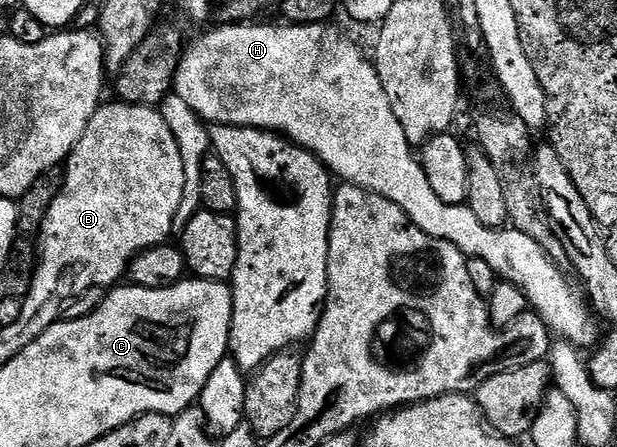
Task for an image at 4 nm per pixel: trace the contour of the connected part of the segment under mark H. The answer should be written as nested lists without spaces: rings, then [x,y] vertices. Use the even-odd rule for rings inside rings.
[[[261,22],[223,24],[205,30],[209,32],[203,33],[189,49],[184,49],[181,60],[177,63],[172,91],[183,98],[183,102],[187,102],[187,106],[191,106],[191,110],[195,110],[206,122],[227,124],[231,128],[263,128],[284,134],[293,143],[315,153],[336,179],[338,176],[338,181],[366,188],[395,202],[395,206],[399,206],[399,210],[403,210],[403,214],[407,214],[407,218],[411,218],[419,230],[431,234],[431,238],[451,242],[451,246],[458,248],[469,260],[483,258],[483,262],[487,262],[487,266],[491,266],[491,270],[495,270],[502,281],[523,290],[530,309],[558,337],[582,350],[592,349],[598,343],[598,321],[582,289],[572,279],[569,281],[565,277],[566,273],[558,268],[557,263],[545,253],[543,246],[539,246],[539,242],[527,238],[527,234],[512,226],[483,226],[483,222],[475,218],[468,203],[448,204],[439,198],[439,194],[435,194],[435,190],[431,190],[431,182],[427,182],[427,174],[415,155],[414,145],[407,142],[407,134],[403,134],[403,126],[399,126],[399,118],[395,118],[395,110],[391,110],[391,102],[387,102],[383,82],[379,82],[376,63],[361,53],[361,48],[355,41],[348,40],[339,29],[332,28],[333,24],[329,22],[257,23]]]

